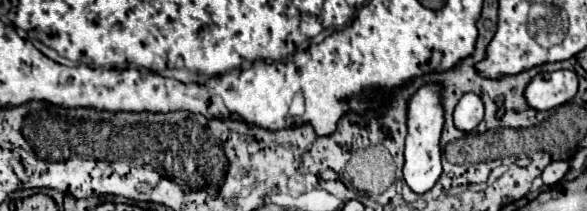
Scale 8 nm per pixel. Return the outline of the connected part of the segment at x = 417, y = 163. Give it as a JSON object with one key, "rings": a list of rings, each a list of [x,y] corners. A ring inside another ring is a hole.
{"rings":[[[426,82],[420,86],[412,98],[408,100],[408,112],[406,112],[406,162],[404,162],[404,180],[406,184],[418,192],[428,192],[436,180],[442,174],[440,164],[440,132],[444,126],[444,108],[442,108],[442,84]]]}

